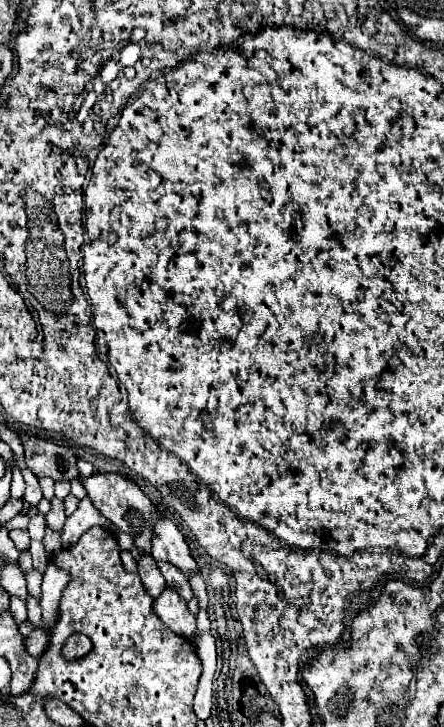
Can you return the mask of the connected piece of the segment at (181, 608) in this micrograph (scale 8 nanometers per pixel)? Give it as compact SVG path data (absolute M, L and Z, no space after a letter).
M168 585L154 600L153 610L163 624L177 635L189 637L195 631L195 617L189 613L187 603Z

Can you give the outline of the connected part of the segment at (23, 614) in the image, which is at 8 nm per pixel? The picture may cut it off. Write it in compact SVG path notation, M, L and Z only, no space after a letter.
M11 595L11 615L15 619L15 623L23 623L27 621L27 607L25 607L25 601L19 599L17 595Z

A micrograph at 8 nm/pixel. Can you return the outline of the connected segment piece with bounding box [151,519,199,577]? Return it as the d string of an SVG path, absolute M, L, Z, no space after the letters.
M159 519L153 531L155 537L153 537L151 555L155 561L167 561L171 565L177 565L177 569L181 569L185 577L199 573L199 567L185 543L185 537L169 519Z

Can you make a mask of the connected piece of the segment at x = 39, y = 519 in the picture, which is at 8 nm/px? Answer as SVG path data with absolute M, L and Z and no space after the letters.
M37 513L31 521L29 521L29 535L31 535L31 539L37 539L37 541L41 541L43 539L43 535L45 535L45 517L41 515L41 513Z

